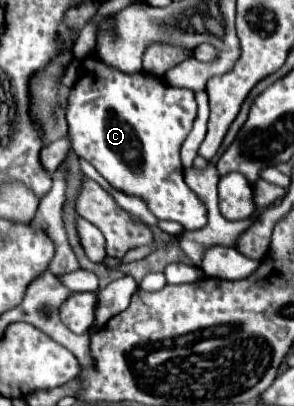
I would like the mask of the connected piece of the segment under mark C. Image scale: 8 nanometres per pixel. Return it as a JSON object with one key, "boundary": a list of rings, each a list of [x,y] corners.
{"boundary":[[[88,55],[80,63],[80,75],[68,95],[66,121],[68,121],[68,139],[78,157],[90,161],[98,173],[116,189],[142,197],[150,211],[158,219],[170,219],[184,225],[184,229],[202,229],[206,225],[206,205],[200,197],[186,185],[182,177],[180,163],[180,145],[192,129],[196,117],[196,99],[192,89],[176,89],[166,83],[164,77],[150,75],[146,71],[140,73],[124,73],[108,63],[104,63],[98,55]]]}

